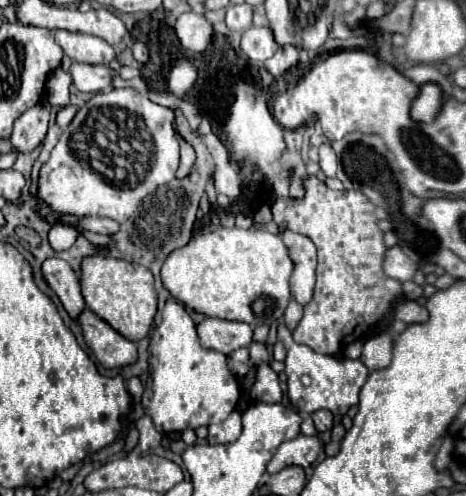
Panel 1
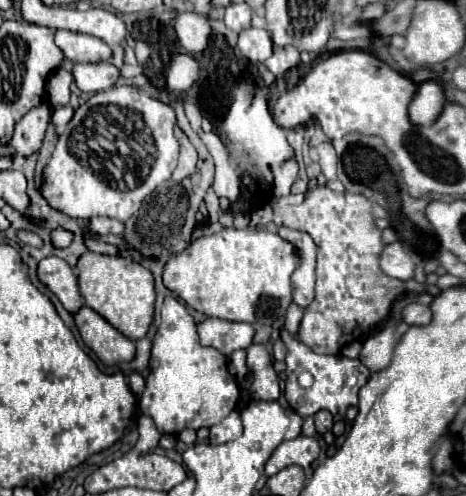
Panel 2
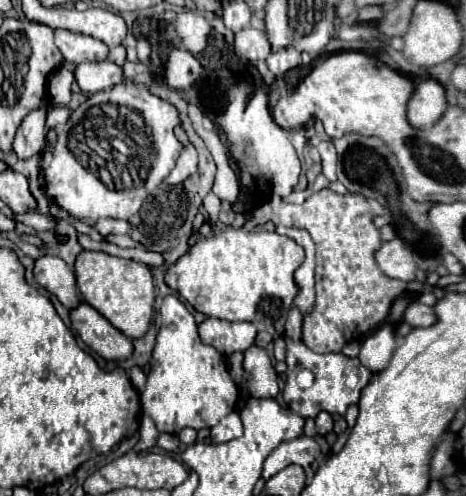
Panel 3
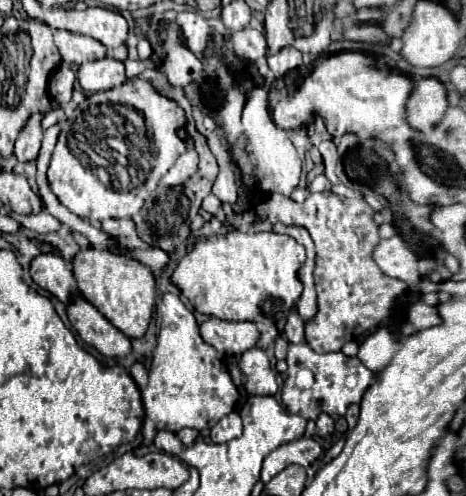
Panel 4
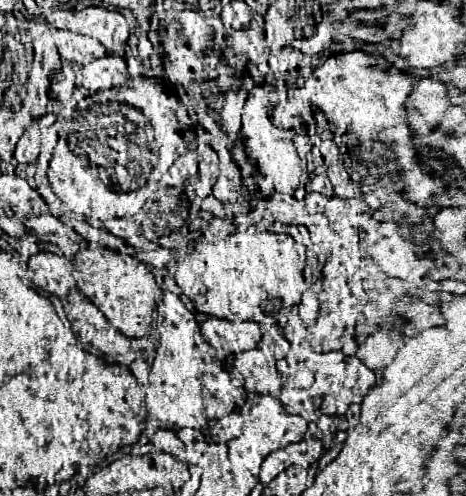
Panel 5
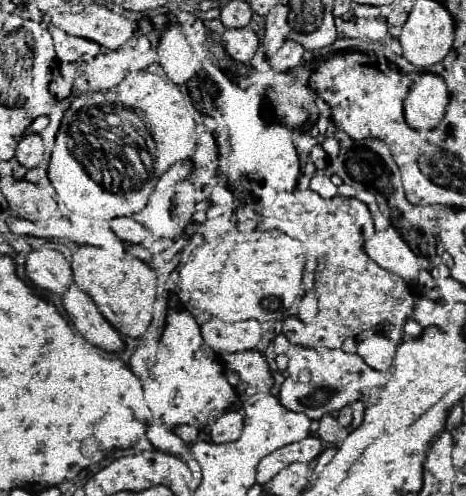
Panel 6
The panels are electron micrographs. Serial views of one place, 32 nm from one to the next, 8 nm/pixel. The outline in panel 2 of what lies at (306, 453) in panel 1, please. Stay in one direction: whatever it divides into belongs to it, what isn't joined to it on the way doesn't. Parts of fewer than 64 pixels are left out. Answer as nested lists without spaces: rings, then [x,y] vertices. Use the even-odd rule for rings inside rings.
[[[298,436],[294,440],[282,442],[272,452],[272,456],[266,462],[264,474],[266,474],[266,478],[270,478],[276,472],[280,472],[280,470],[284,470],[286,466],[292,466],[292,464],[298,464],[298,466],[306,468],[318,458],[318,454],[320,454],[320,444],[318,444],[316,438]]]

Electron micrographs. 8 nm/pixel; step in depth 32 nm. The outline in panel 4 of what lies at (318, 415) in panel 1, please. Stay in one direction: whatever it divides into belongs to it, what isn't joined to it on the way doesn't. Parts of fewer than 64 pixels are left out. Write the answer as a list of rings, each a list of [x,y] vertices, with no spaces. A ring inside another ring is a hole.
[[[320,414],[316,420],[318,426],[318,436],[324,440],[330,440],[330,436],[334,434],[334,420],[328,414]]]

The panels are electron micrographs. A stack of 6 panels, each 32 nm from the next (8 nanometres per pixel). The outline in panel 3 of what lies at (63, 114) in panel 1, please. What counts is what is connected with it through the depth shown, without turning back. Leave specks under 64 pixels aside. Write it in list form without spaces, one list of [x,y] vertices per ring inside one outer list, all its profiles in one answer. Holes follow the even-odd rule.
[[[54,106],[48,110],[46,128],[60,128],[66,124],[66,120],[68,120],[68,108],[66,106]]]

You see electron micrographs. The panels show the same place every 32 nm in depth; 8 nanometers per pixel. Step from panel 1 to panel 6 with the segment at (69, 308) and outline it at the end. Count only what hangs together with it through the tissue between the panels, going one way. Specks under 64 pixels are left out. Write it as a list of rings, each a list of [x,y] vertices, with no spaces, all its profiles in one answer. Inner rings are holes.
[[[32,250],[24,256],[24,276],[38,288],[60,294],[72,284],[72,270],[68,260],[56,250]]]

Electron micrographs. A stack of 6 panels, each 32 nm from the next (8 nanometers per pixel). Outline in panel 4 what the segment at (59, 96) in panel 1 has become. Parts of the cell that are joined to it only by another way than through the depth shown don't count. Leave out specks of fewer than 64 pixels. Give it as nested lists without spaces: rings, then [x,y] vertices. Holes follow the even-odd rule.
[[[60,64],[60,68],[56,68],[50,76],[50,96],[58,102],[58,104],[66,104],[72,98],[72,84],[76,80],[76,74],[70,70],[68,64]]]

